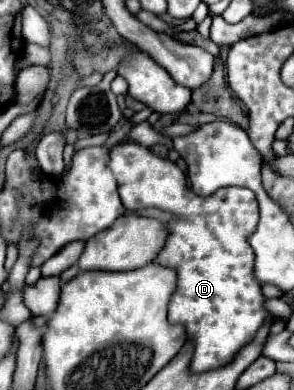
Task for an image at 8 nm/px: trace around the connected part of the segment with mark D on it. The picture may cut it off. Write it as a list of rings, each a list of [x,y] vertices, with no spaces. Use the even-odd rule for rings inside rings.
[[[124,142],[116,144],[110,150],[108,160],[110,170],[118,182],[118,192],[126,210],[140,210],[140,208],[160,208],[166,212],[176,214],[176,220],[167,223],[168,238],[164,250],[156,256],[154,262],[162,266],[172,266],[178,272],[178,288],[172,294],[168,316],[172,324],[184,324],[188,338],[196,342],[196,352],[192,358],[192,372],[208,372],[212,368],[220,368],[232,360],[232,356],[252,340],[258,332],[260,324],[270,316],[264,308],[264,294],[262,286],[256,284],[252,276],[252,248],[248,244],[248,236],[256,230],[258,224],[258,206],[256,194],[248,188],[222,188],[208,200],[196,196],[188,186],[184,172],[174,164],[166,162],[164,158],[156,156],[150,148],[138,142]]]

